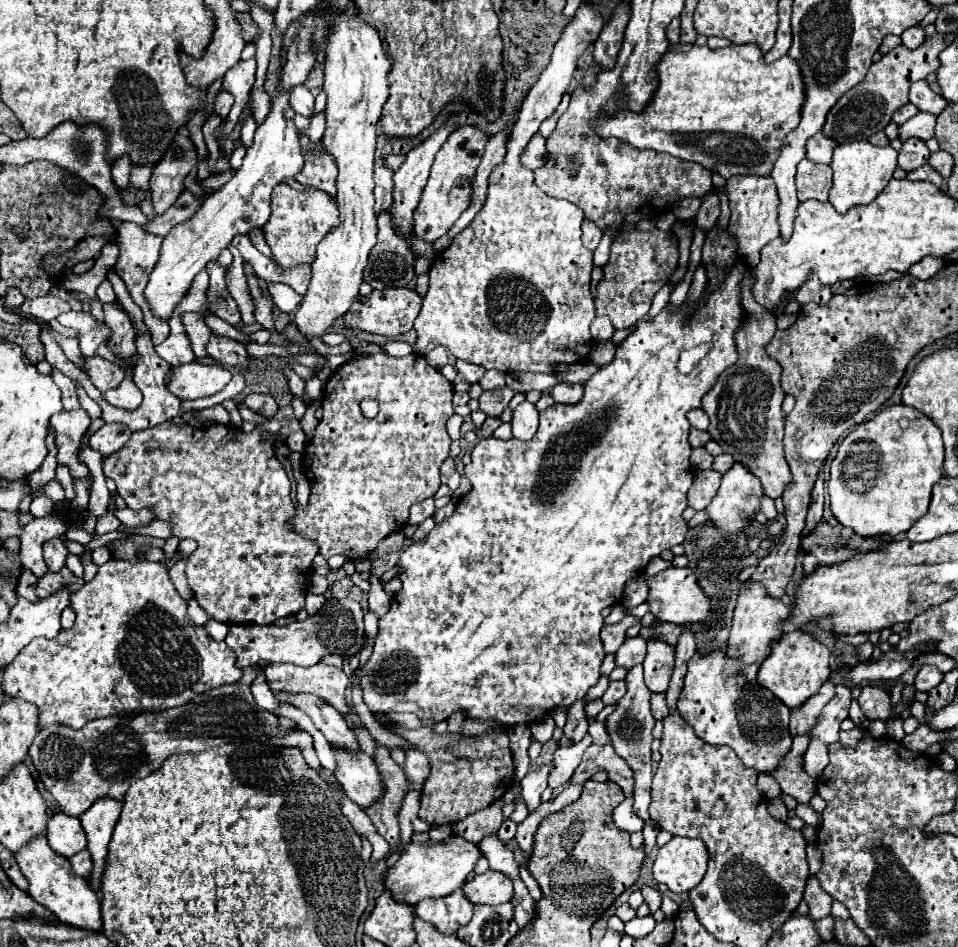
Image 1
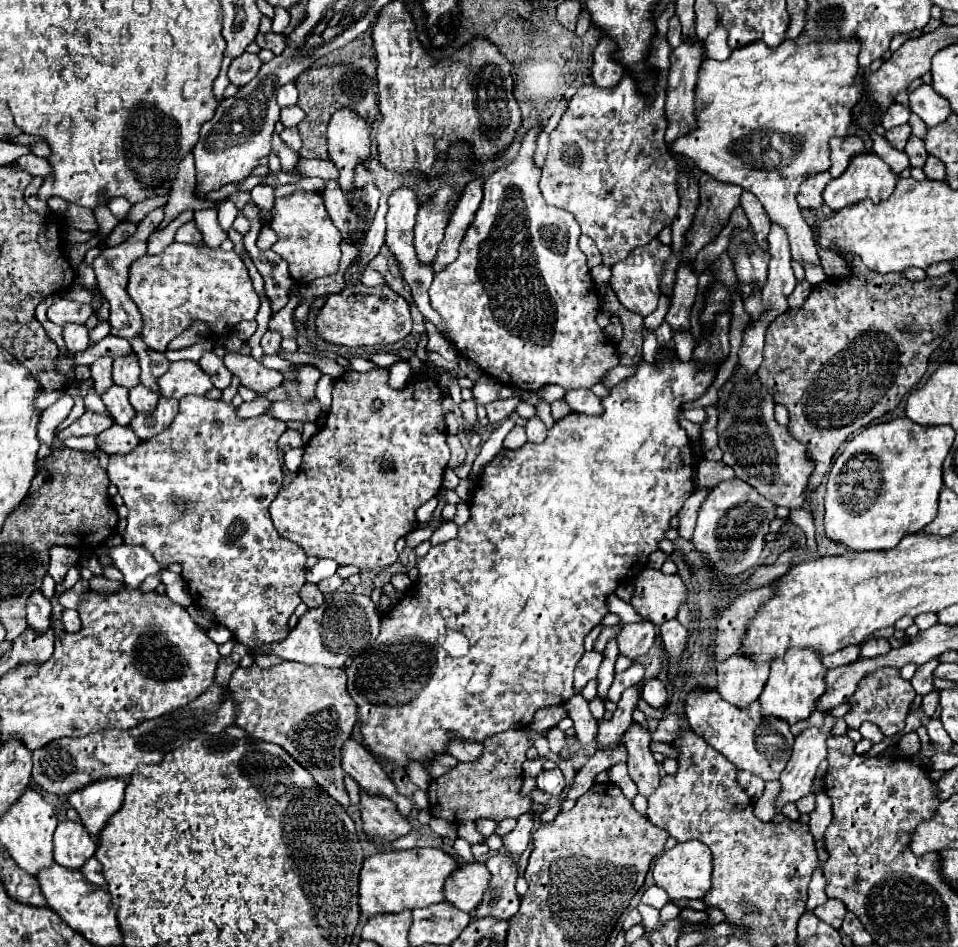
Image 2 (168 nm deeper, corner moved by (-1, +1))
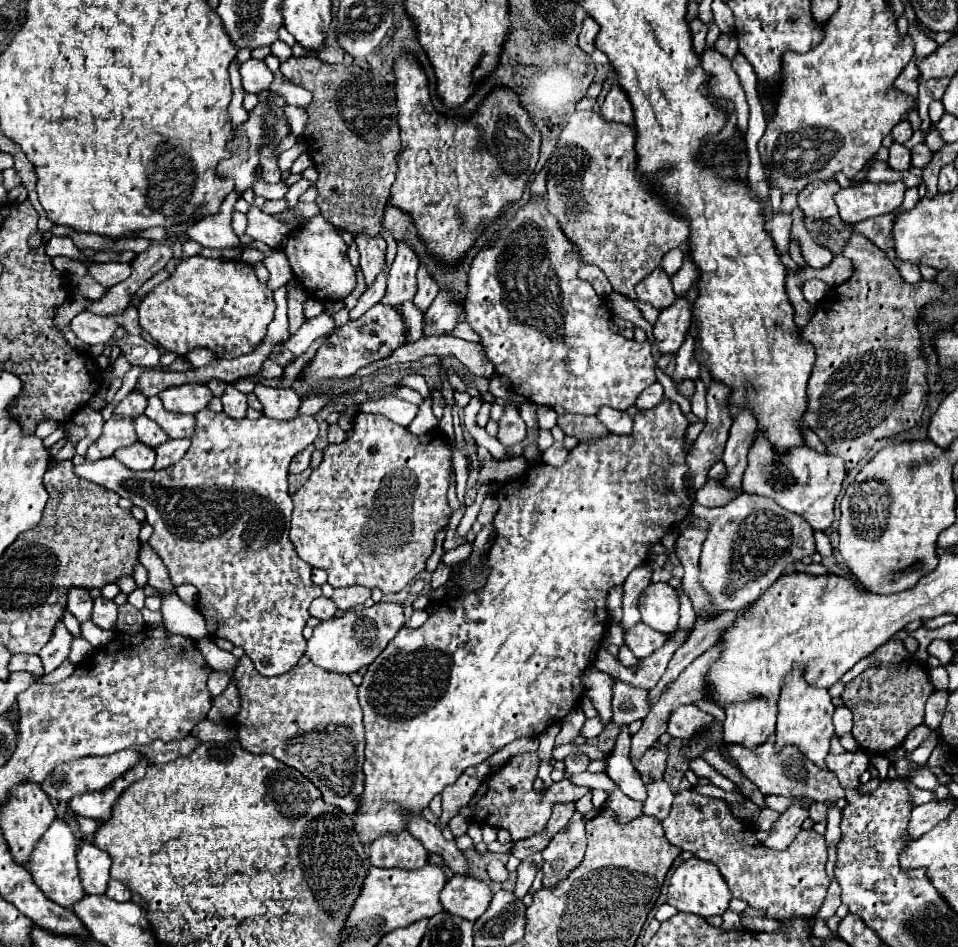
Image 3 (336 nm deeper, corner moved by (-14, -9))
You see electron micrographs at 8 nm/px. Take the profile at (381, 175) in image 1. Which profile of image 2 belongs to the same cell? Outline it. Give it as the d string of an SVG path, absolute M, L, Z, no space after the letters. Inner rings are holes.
M383 193L379 207L375 211L375 219L369 227L369 233L365 235L365 245L361 247L361 269L365 269L365 265L379 253L381 245L385 243L385 215L387 215L387 209L389 209L387 199L389 199L389 195Z

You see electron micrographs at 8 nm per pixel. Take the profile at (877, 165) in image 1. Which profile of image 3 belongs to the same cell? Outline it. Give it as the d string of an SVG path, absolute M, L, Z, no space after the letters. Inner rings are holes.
M864 183L860 187L846 187L834 195L844 223L854 225L868 217L890 213L902 205L904 183Z

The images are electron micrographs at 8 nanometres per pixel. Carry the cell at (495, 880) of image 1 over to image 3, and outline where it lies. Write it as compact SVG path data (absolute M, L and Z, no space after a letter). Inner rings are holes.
M460 875L448 879L440 893L442 909L468 921L476 921L490 905L490 899L492 891L488 889L486 883L474 877L462 879Z

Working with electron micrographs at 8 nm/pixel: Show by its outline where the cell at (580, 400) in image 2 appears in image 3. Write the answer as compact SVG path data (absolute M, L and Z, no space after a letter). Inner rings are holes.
M604 407L598 413L598 419L616 435L630 435L632 433L632 417L624 411L614 411L610 407Z

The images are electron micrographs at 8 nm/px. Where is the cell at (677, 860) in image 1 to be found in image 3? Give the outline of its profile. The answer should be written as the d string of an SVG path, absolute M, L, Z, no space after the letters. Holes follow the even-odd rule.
M688 859L684 861L672 875L670 879L670 887L668 887L668 905L676 907L678 911L684 913L694 913L700 917L712 917L712 915L724 915L724 911L728 909L728 903L732 899L732 893L726 885L726 881L722 879L718 867L714 867L714 863L706 863L702 859Z

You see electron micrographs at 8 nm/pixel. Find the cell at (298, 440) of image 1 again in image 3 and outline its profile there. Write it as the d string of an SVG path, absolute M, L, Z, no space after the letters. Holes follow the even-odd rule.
M310 445L306 451L300 451L294 459L292 459L292 463L290 463L290 473L302 473L302 471L306 471L308 469L308 465L310 465L310 453L314 451L314 445Z

